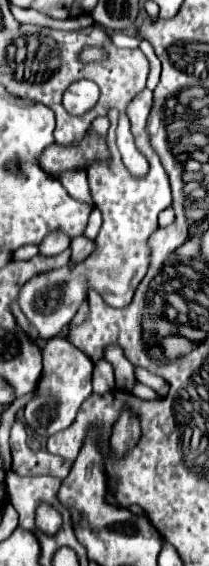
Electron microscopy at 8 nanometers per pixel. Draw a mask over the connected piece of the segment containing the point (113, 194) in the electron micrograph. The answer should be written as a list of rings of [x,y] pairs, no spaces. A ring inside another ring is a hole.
[[[145,89],[125,109],[125,113],[131,121],[131,133],[135,135],[135,145],[149,161],[149,173],[145,177],[139,177],[139,179],[133,177],[127,171],[127,167],[121,163],[121,155],[115,145],[115,129],[117,129],[117,121],[119,121],[119,111],[113,109],[107,115],[111,121],[111,127],[107,133],[111,161],[95,163],[87,171],[93,203],[95,203],[95,207],[99,207],[101,215],[103,215],[103,227],[95,239],[95,243],[97,243],[95,253],[89,255],[89,259],[85,259],[83,263],[77,263],[77,265],[69,263],[61,269],[33,277],[29,283],[25,283],[25,287],[19,293],[21,311],[25,313],[31,327],[35,327],[35,331],[39,333],[37,335],[39,339],[47,341],[47,339],[59,335],[67,327],[67,323],[75,317],[75,313],[81,307],[89,289],[97,289],[103,295],[105,303],[111,307],[117,307],[117,309],[127,307],[135,295],[137,285],[141,283],[141,279],[147,273],[147,267],[149,267],[147,239],[157,229],[157,215],[171,205],[169,177],[159,161],[159,155],[151,147],[149,135],[145,131],[147,117],[151,111],[151,99],[153,99],[153,93],[149,89]]]

